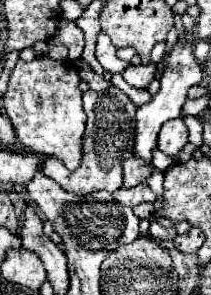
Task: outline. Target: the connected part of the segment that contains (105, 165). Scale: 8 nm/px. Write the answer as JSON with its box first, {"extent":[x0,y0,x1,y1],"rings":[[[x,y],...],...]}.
{"extent":[42,85,136,195],"rings":[[[114,85],[108,91],[86,91],[84,93],[84,109],[88,115],[88,123],[86,123],[86,133],[84,133],[84,157],[82,163],[76,171],[70,171],[64,167],[64,163],[60,163],[58,159],[48,157],[44,161],[44,169],[42,173],[48,175],[50,179],[54,179],[64,191],[72,191],[76,195],[90,195],[94,191],[108,191],[114,193],[122,187],[122,161],[128,159],[134,151],[134,131],[136,131],[136,105],[128,99],[128,95],[124,95],[120,89],[116,89]]]}

